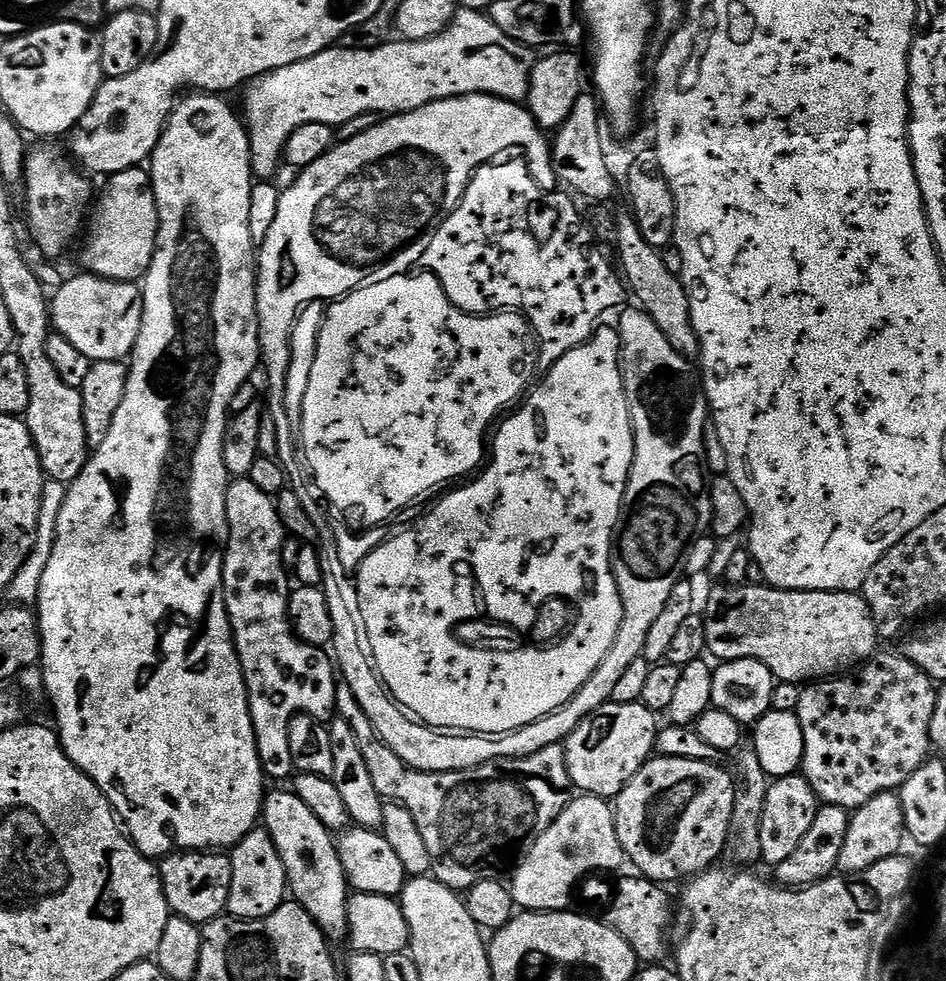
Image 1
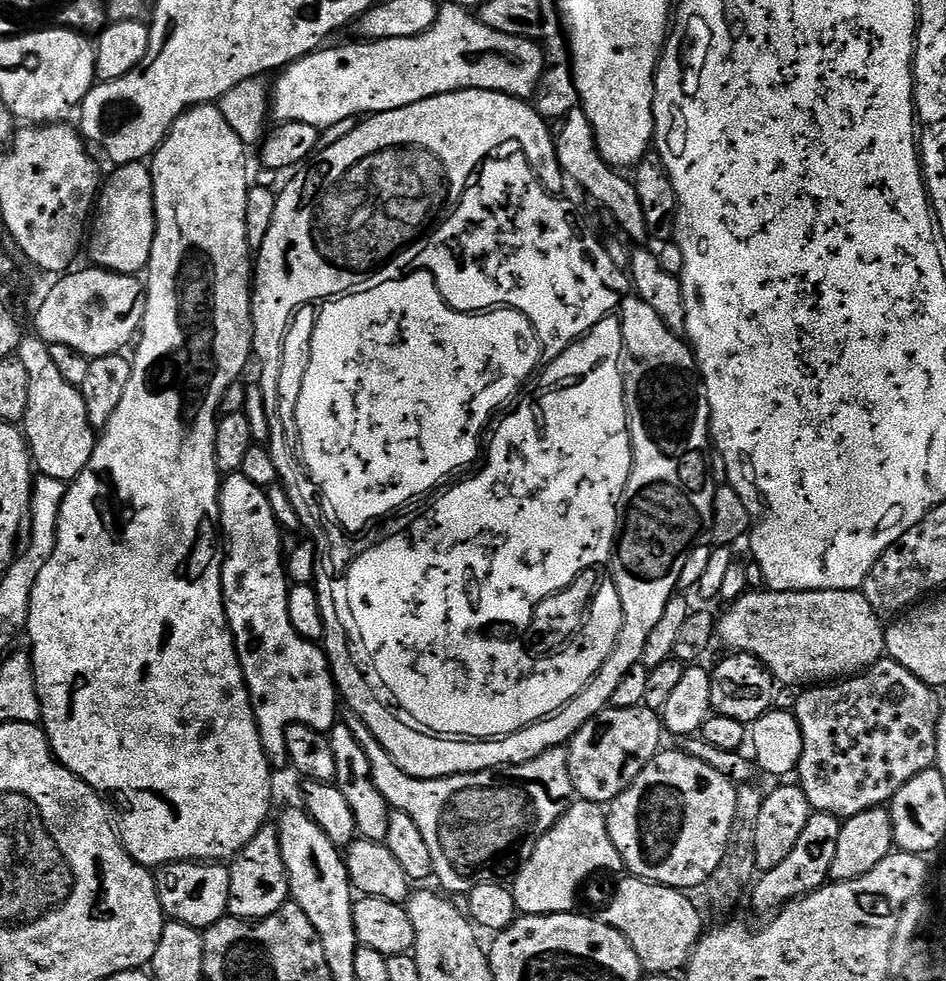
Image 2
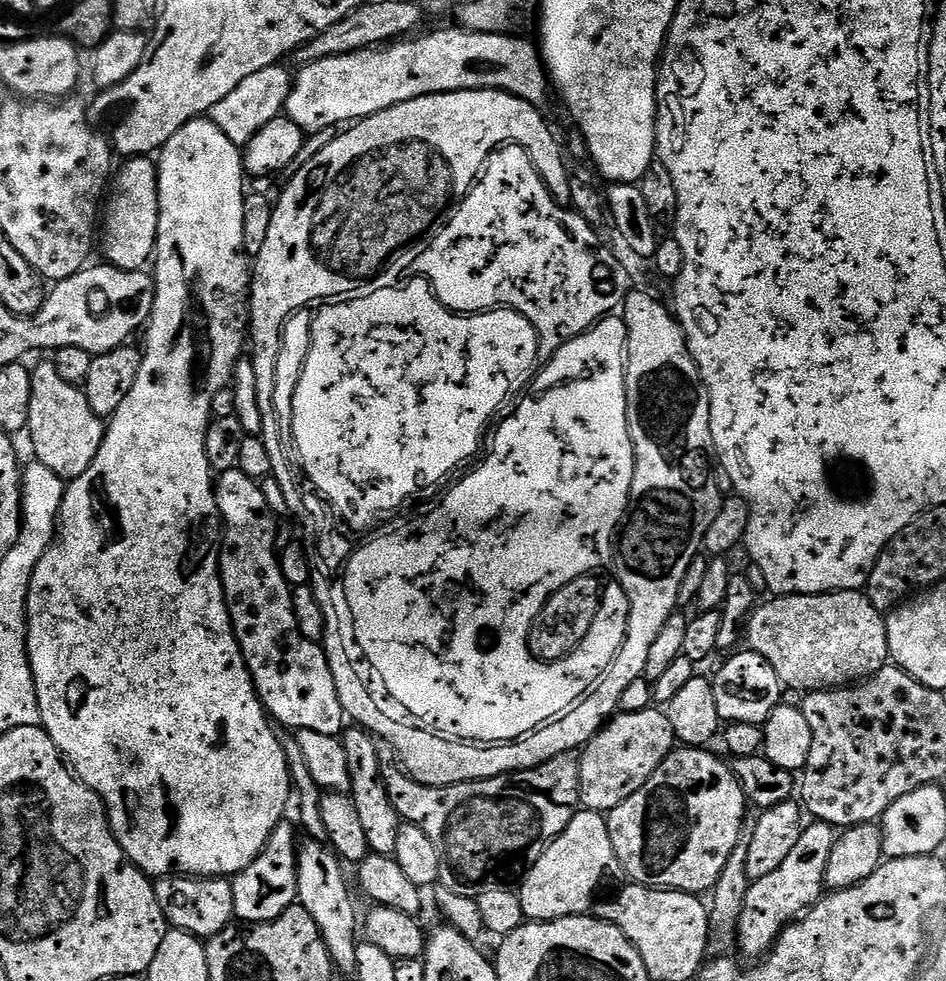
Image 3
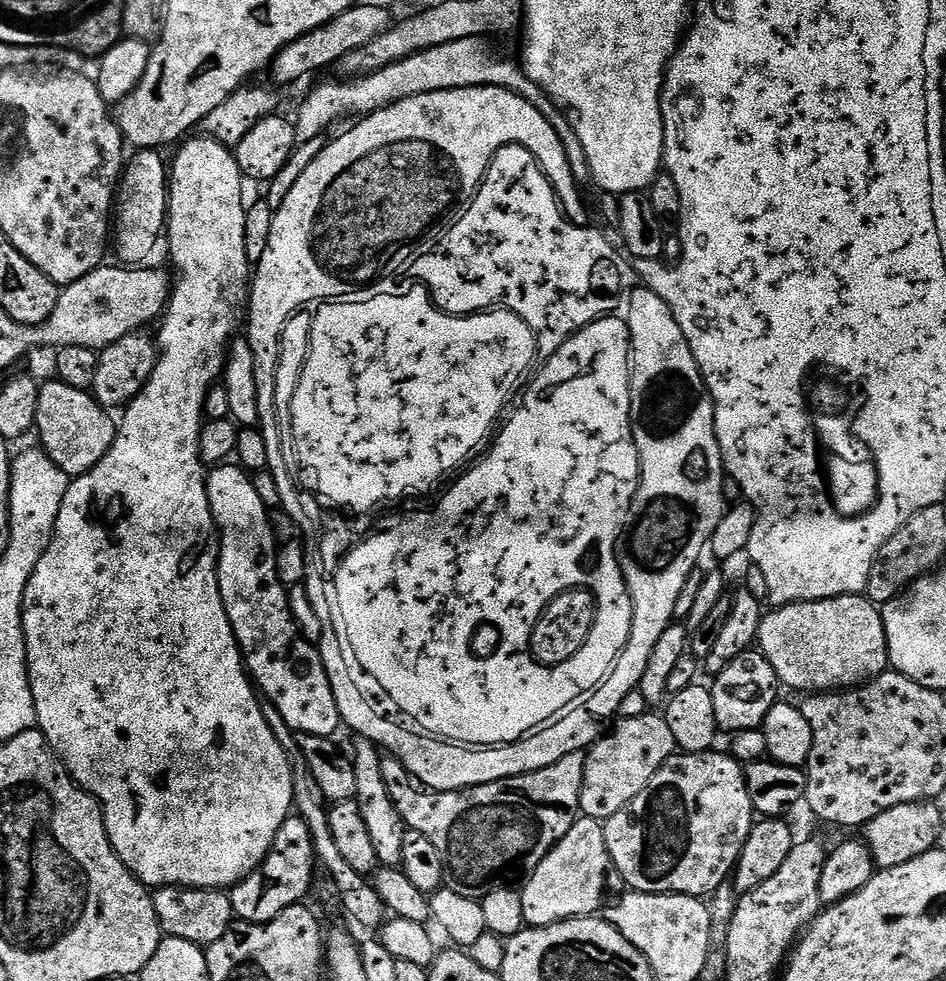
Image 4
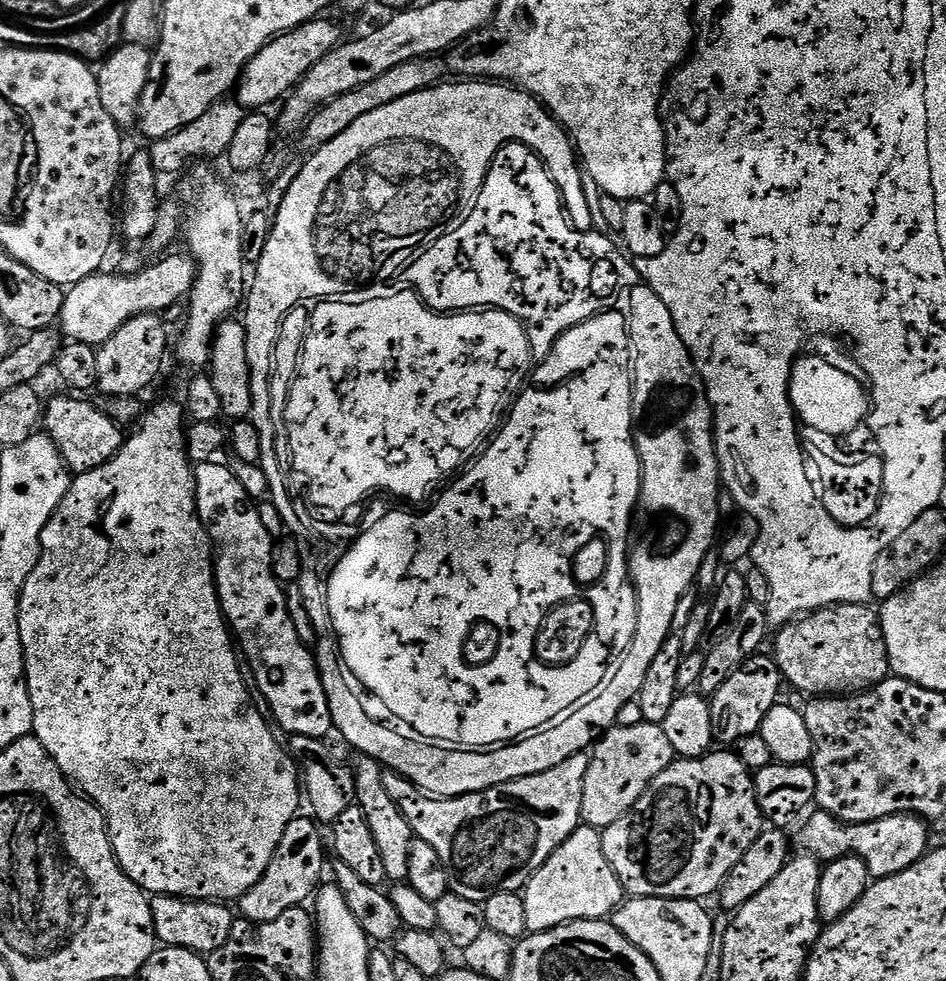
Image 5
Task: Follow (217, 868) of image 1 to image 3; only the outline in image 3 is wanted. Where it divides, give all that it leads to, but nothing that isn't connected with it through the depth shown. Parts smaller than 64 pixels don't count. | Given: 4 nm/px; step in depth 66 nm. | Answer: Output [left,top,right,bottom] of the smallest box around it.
[155,876,236,938]

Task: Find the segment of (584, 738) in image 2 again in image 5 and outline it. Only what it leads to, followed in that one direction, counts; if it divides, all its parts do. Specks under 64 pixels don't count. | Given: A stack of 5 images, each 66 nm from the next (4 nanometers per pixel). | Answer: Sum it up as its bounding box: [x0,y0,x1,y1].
[582,723,677,830]

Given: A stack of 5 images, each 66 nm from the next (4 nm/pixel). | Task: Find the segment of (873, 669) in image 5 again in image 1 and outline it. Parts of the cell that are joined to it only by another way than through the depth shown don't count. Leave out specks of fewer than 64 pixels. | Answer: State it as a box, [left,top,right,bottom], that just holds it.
[702,583,877,686]

